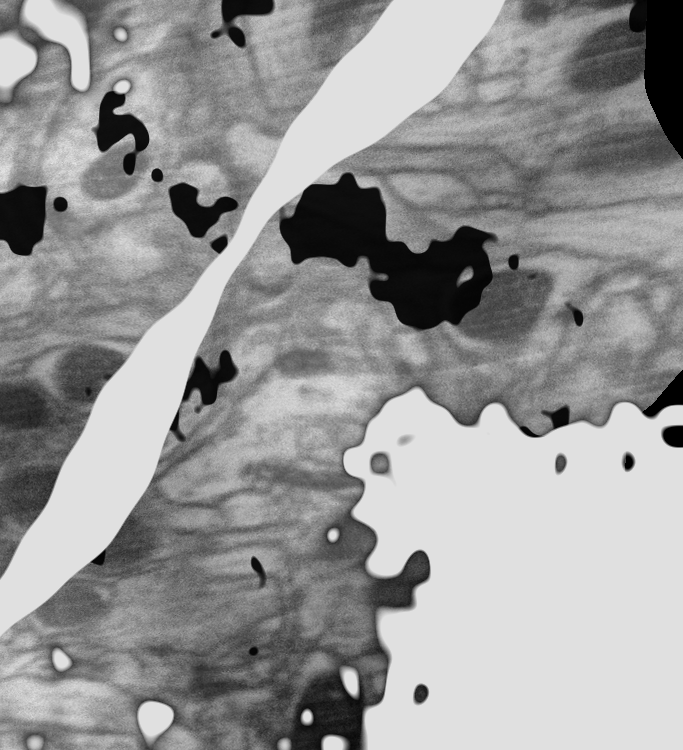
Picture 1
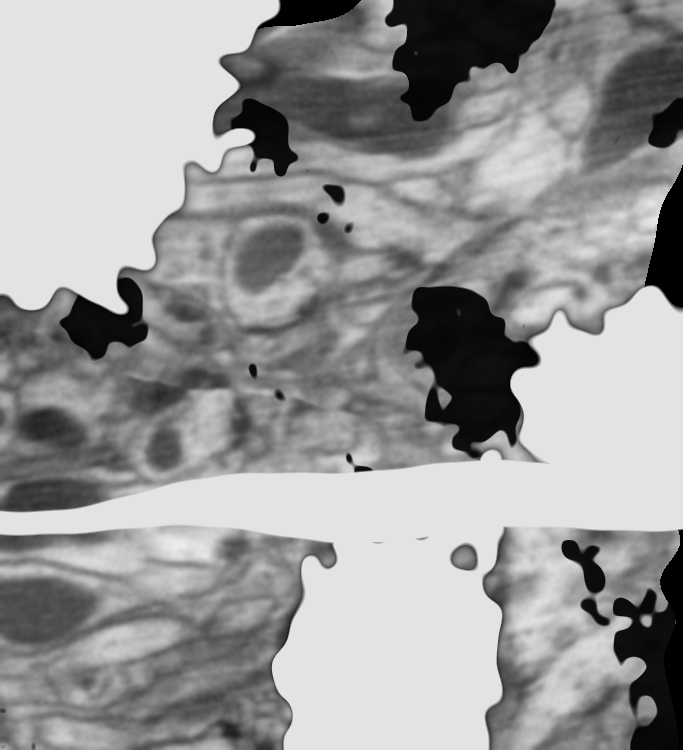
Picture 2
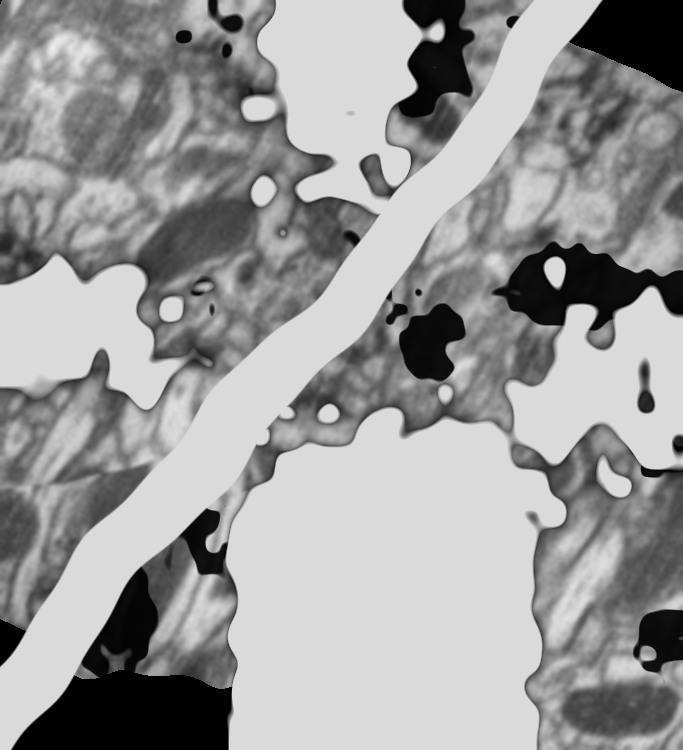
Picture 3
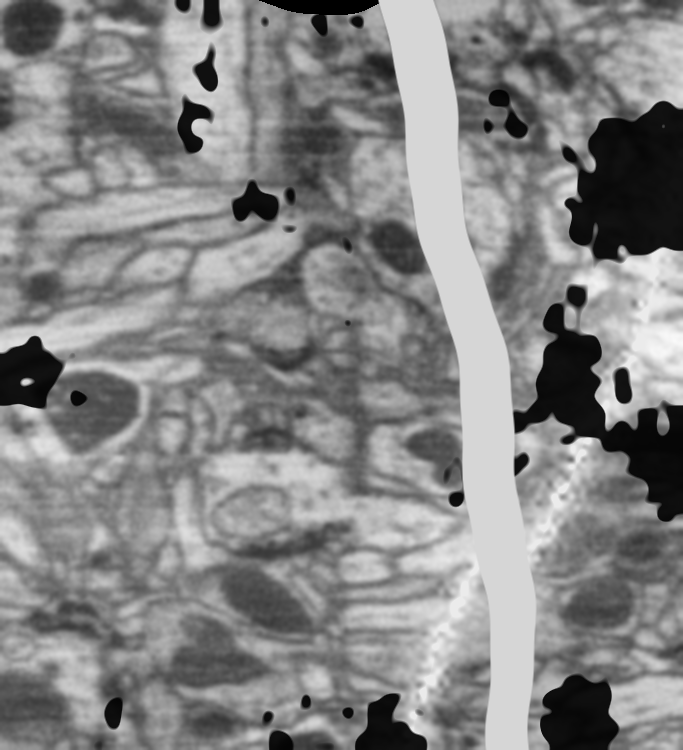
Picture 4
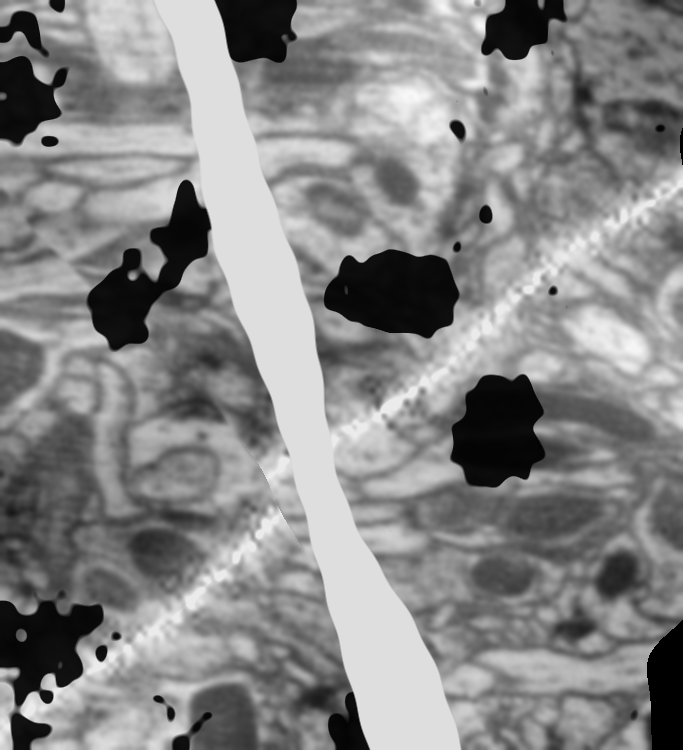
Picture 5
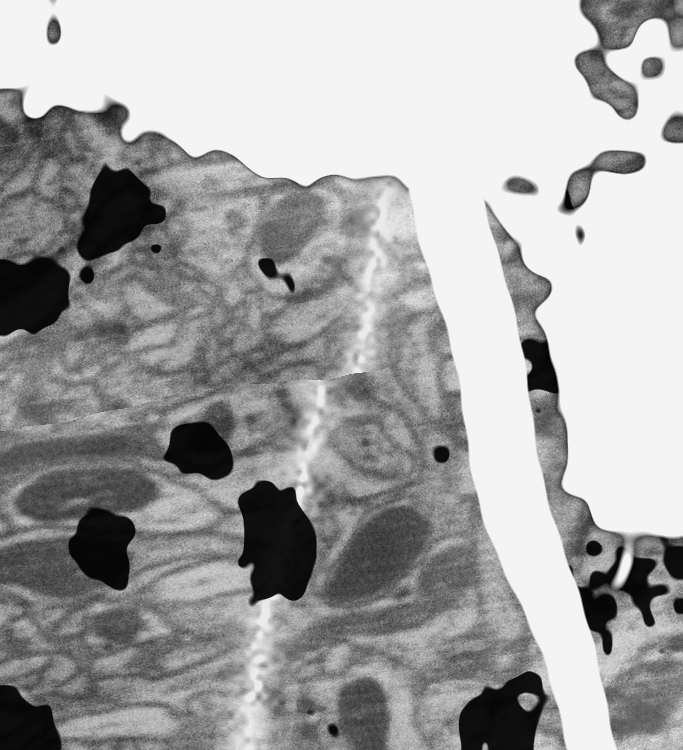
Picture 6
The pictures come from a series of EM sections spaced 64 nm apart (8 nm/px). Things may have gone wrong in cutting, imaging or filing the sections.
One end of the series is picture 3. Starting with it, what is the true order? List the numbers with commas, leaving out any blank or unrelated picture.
3, 2, 6, 5, 4, 1

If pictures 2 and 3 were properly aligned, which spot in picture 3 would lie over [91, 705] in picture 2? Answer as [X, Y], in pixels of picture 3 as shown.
[11, 431]

